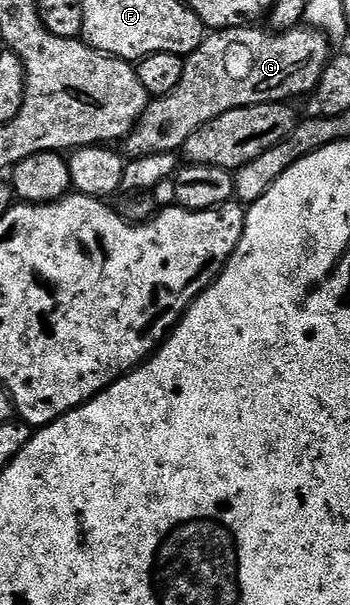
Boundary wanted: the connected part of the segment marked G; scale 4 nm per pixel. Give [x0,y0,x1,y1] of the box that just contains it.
[124,26,332,158]

